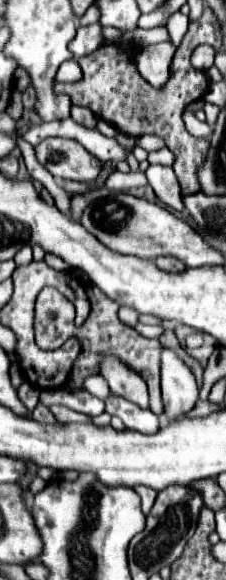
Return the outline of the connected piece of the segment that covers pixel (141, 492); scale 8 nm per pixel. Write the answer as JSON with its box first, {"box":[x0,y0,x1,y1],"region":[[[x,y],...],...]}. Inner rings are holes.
{"box":[134,486,156,514],"region":[[[134,486],[134,490],[142,498],[142,512],[148,514],[150,508],[152,508],[152,504],[154,504],[154,500],[156,500],[156,490],[146,488],[146,486]]]}

